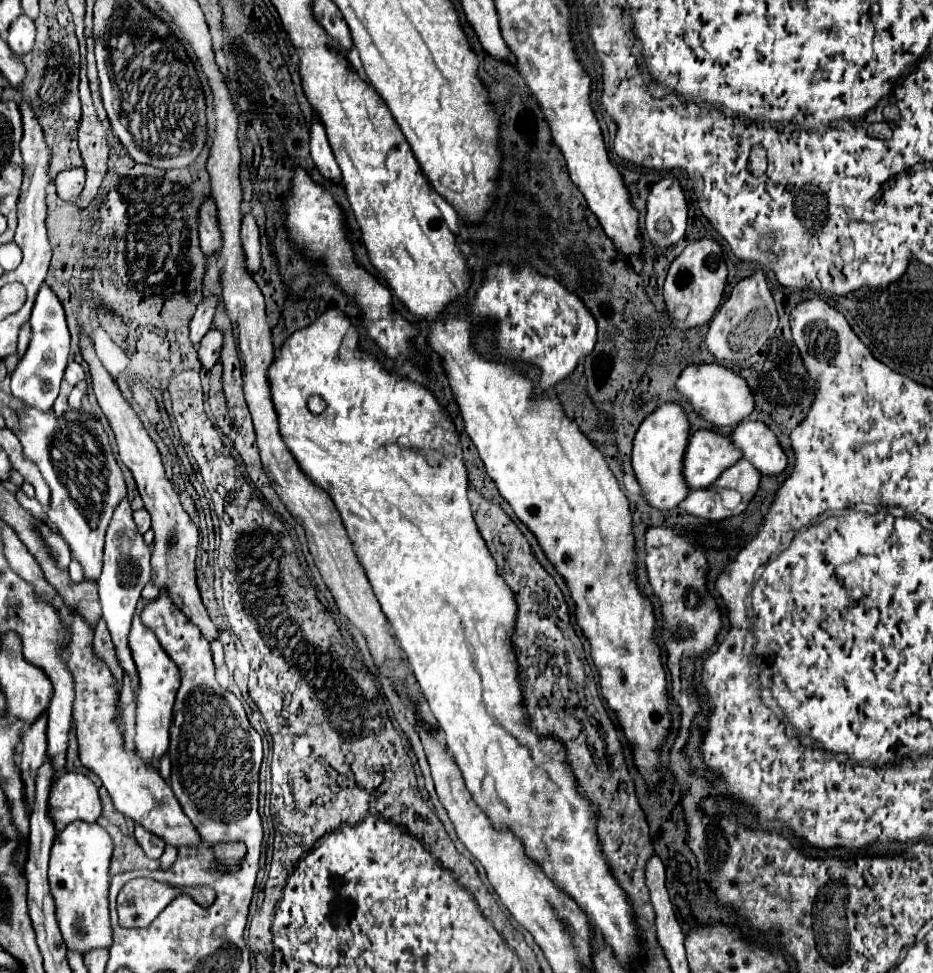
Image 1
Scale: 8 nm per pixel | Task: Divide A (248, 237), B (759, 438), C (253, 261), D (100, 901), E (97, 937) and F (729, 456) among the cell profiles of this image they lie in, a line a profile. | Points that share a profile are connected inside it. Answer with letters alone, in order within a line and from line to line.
A C
B
D E
F

